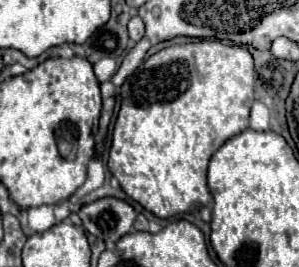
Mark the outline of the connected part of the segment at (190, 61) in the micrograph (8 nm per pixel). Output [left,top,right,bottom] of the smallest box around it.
[107,39,253,219]

